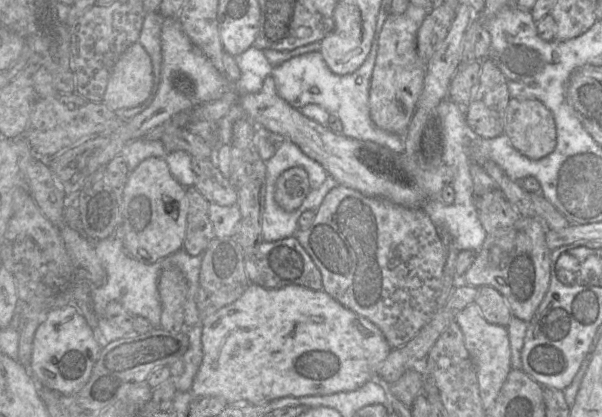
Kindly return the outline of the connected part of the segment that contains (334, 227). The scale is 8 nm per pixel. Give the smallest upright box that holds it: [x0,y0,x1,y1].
[295,185,445,349]

